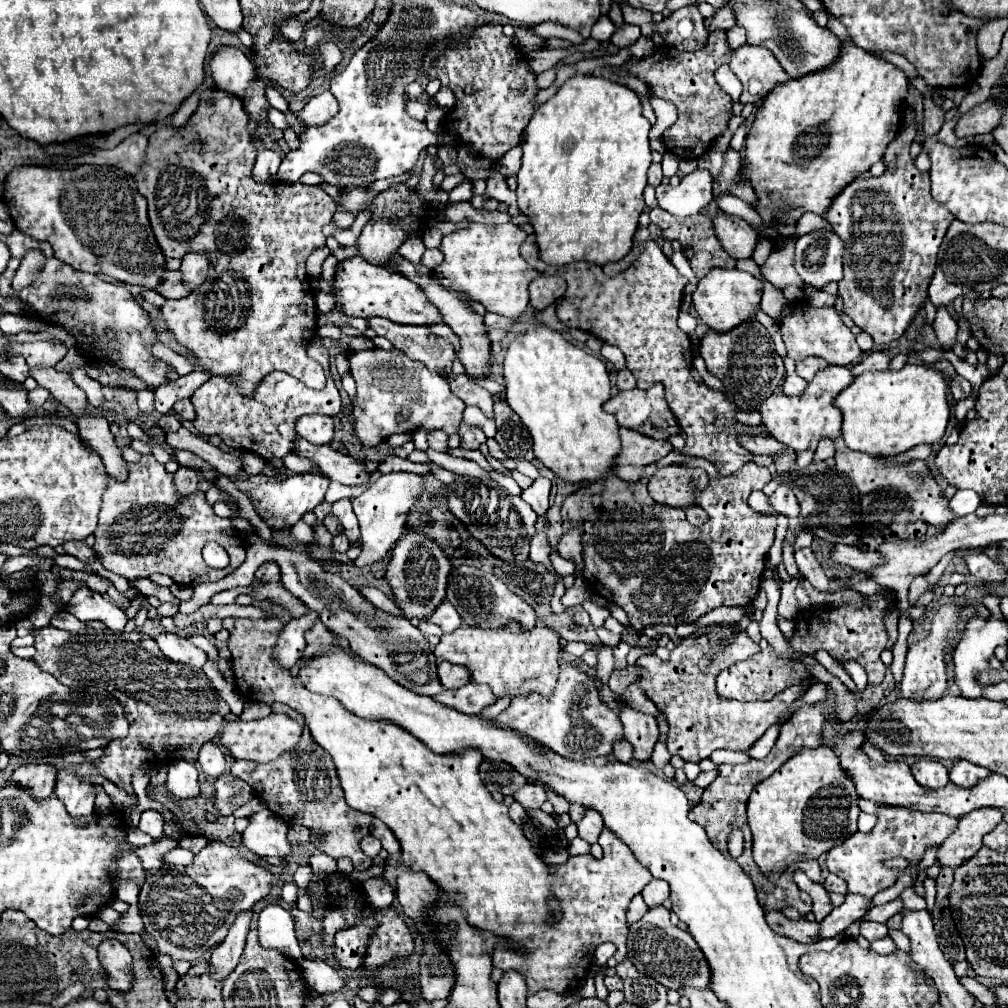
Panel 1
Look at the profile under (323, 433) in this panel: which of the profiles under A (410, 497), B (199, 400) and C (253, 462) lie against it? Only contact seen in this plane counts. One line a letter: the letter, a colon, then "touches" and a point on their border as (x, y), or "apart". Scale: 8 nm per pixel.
A: apart
B: touches (309, 414)
C: apart

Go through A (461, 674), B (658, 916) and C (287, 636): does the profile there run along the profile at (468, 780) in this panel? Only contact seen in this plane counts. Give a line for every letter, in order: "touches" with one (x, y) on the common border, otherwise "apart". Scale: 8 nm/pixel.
A: apart
B: touches (626, 943)
C: touches (272, 653)

